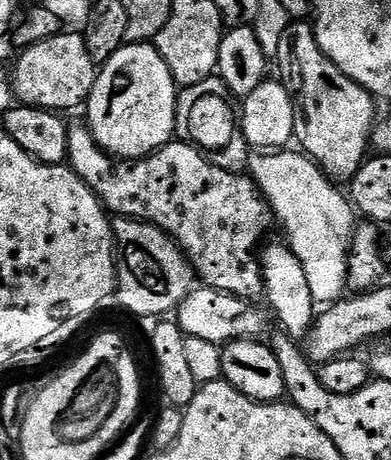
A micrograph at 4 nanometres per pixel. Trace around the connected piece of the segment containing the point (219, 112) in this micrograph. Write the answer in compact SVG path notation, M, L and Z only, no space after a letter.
M218 77L183 88L176 101L176 135L179 142L189 143L205 155L210 165L223 171L240 173L245 170L250 148L240 131L237 108L232 108L231 102L228 86Z

